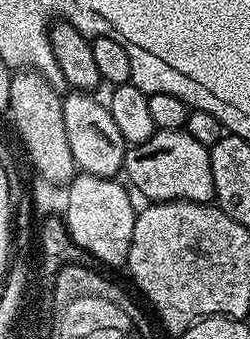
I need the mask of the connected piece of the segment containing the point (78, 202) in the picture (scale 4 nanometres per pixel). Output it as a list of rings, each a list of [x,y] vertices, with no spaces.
[[[76,175],[75,179],[66,185],[69,204],[65,223],[73,242],[82,248],[91,260],[100,260],[111,268],[122,269],[127,263],[129,246],[133,242],[137,208],[136,205],[131,205],[132,193],[122,183],[119,185],[119,182],[109,176]]]

